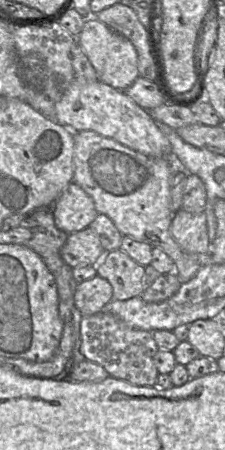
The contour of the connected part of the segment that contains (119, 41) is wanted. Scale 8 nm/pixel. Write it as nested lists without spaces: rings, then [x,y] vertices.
[[[98,19],[85,21],[77,41],[94,67],[99,81],[125,90],[139,77],[138,55],[132,42]]]

